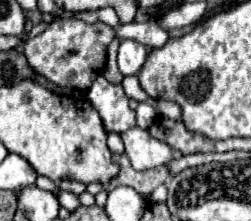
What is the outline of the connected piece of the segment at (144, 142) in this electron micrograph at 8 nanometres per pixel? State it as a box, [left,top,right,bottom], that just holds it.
[122,126,172,170]

